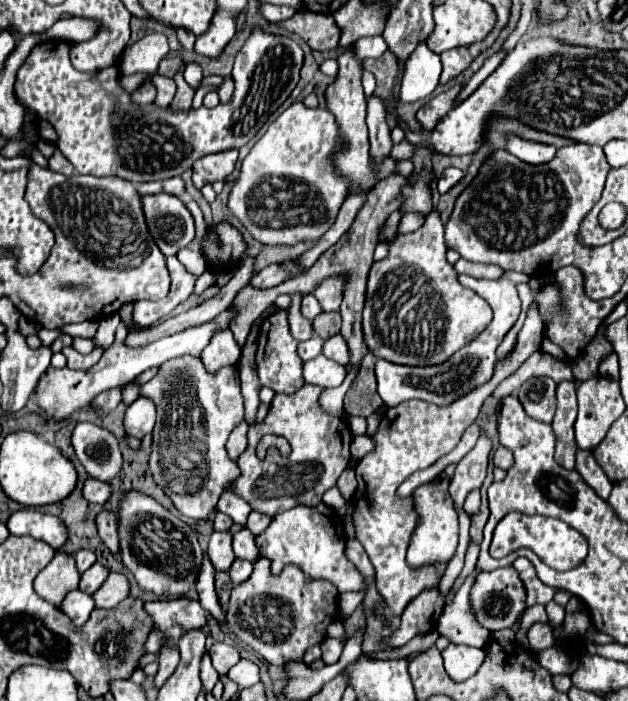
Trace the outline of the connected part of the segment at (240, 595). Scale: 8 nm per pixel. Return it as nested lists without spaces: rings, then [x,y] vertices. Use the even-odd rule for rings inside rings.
[[[258,559],[254,563],[252,575],[232,589],[230,601],[228,601],[228,613],[226,623],[228,629],[244,641],[248,647],[252,647],[264,661],[270,665],[282,665],[290,659],[302,661],[302,655],[308,647],[320,643],[324,639],[326,627],[338,619],[338,591],[330,581],[324,579],[308,579],[298,567],[284,567],[280,575],[270,573],[270,561]]]

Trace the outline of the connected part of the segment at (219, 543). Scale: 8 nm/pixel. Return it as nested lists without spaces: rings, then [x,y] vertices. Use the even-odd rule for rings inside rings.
[[[214,531],[210,535],[206,555],[210,557],[210,561],[212,561],[216,571],[228,571],[230,565],[234,563],[234,559],[236,559],[230,539],[232,539],[232,533],[218,533],[218,531]]]

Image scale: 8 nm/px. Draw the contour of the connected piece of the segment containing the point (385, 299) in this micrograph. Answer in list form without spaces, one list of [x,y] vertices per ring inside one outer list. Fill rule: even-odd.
[[[438,211],[426,215],[424,225],[412,235],[396,235],[390,241],[390,253],[382,261],[374,261],[368,275],[366,305],[364,305],[364,341],[368,349],[378,357],[390,363],[400,365],[434,365],[444,363],[454,351],[470,343],[492,319],[490,305],[476,295],[472,289],[466,289],[458,283],[458,273],[446,261],[444,245],[444,225]],[[414,301],[430,301],[430,319],[424,317],[424,309],[416,309]]]

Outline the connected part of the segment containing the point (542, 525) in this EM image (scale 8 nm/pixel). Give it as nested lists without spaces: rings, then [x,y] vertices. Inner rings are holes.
[[[513,511],[507,514],[494,529],[490,555],[504,557],[520,547],[532,549],[548,567],[552,567],[556,571],[570,571],[570,569],[578,567],[586,559],[586,553],[588,553],[586,539],[578,531],[574,531],[570,525],[566,525],[556,518],[542,515],[528,516]]]

